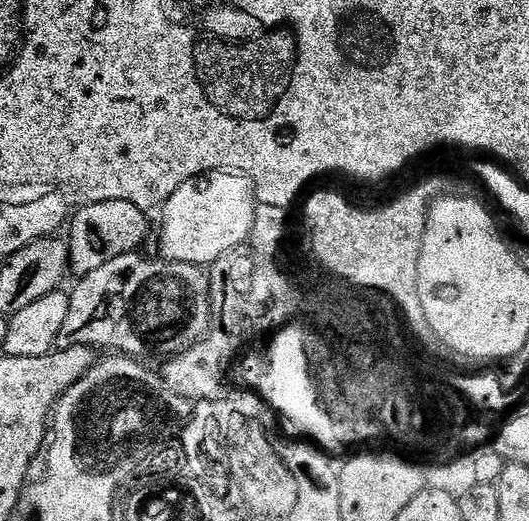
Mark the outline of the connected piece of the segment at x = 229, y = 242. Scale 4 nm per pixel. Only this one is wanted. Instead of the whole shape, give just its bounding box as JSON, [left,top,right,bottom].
[159,172,257,266]

